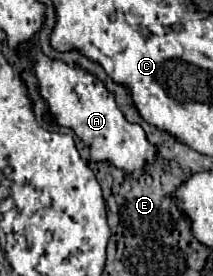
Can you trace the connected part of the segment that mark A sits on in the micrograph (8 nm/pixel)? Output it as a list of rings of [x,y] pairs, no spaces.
[[[35,49],[33,53],[33,71],[39,77],[39,91],[47,99],[55,121],[63,127],[73,129],[89,145],[93,161],[111,161],[115,167],[139,175],[141,165],[153,161],[155,157],[155,147],[151,147],[151,143],[147,141],[145,131],[139,125],[125,121],[111,93],[103,87],[99,79],[85,71],[73,69],[63,61],[51,61],[39,49]]]

